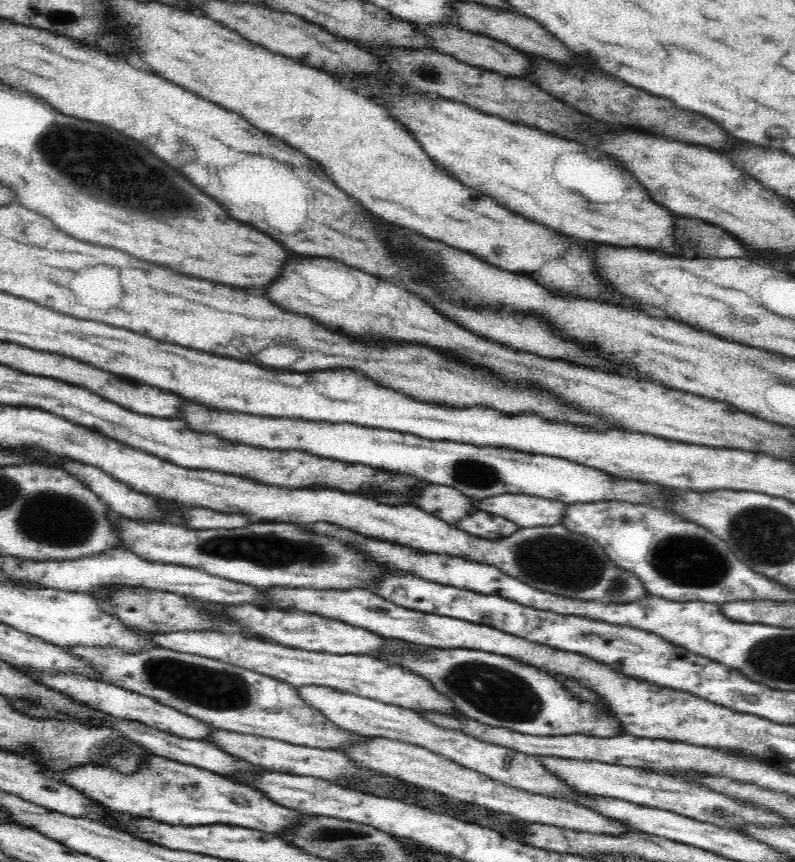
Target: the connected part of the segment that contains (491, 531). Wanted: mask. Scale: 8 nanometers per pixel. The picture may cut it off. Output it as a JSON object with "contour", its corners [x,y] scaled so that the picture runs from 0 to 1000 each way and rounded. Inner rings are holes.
{"contour":[[[606,593],[596,594],[589,601],[581,602],[574,613],[584,615],[594,622],[615,626],[643,622],[652,615],[649,608]]]}

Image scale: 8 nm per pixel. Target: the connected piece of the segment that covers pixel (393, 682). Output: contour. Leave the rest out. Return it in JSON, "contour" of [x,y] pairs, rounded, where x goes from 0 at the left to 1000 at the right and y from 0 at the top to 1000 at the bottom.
{"contour":[[[216,733],[191,735],[196,751],[267,763],[332,784],[355,789],[367,796],[397,795],[418,797],[420,800],[447,805],[455,810],[477,812],[483,817],[498,818],[517,825],[551,827],[564,832],[586,832],[564,807],[546,800],[535,784],[528,784],[507,773],[473,765],[463,760],[423,760],[410,756],[390,756],[355,749],[341,745],[311,742],[304,738],[278,735],[277,733]]]}

